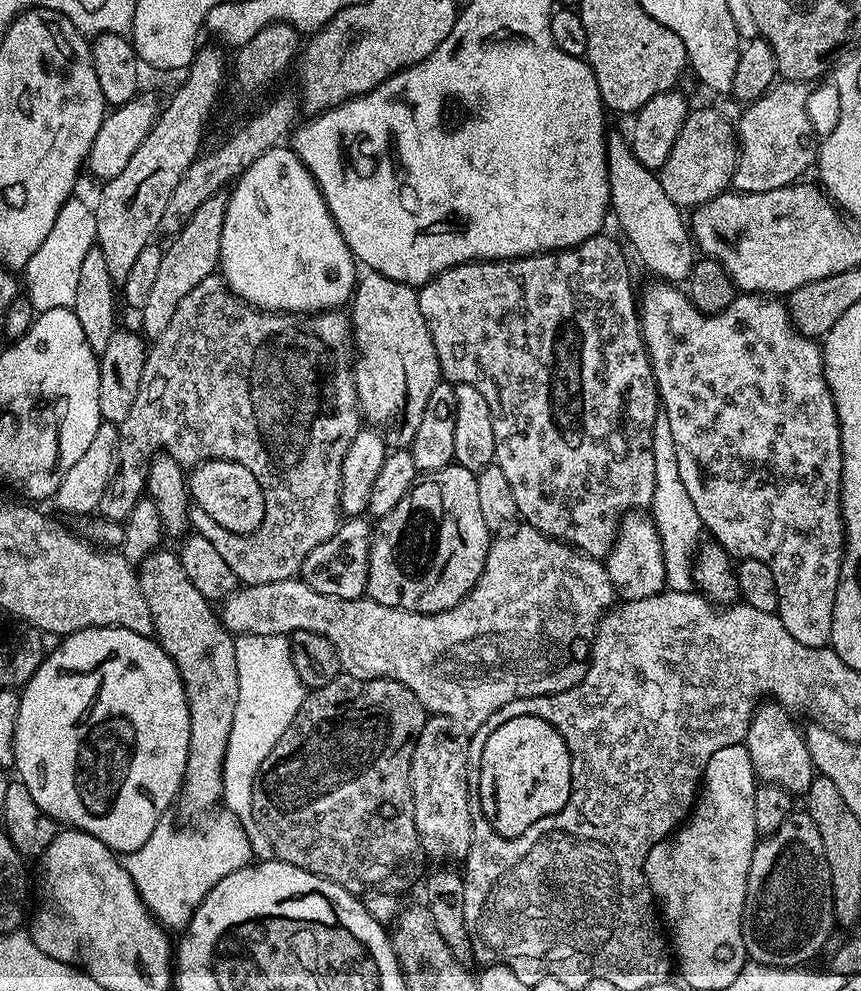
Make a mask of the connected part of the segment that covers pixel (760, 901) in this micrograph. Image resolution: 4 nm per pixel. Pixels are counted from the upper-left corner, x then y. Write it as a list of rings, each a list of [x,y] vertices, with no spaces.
[[[793,814],[786,818],[786,822],[782,822],[782,826],[778,826],[778,830],[774,830],[774,834],[763,837],[757,843],[752,861],[750,862],[750,870],[748,871],[748,885],[746,886],[746,898],[744,899],[744,913],[742,914],[742,938],[744,945],[748,951],[748,960],[758,964],[768,964],[772,968],[794,968],[797,966],[807,965],[820,952],[820,947],[828,940],[828,935],[834,929],[834,917],[832,915],[832,883],[830,882],[830,866],[826,866],[826,854],[822,846],[822,834],[818,834],[818,826],[814,826],[814,822],[806,814]]]

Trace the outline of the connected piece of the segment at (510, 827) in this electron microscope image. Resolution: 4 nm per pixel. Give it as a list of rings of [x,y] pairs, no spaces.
[[[515,716],[510,718],[510,722],[502,722],[502,726],[498,726],[494,730],[494,734],[490,734],[490,738],[486,738],[486,746],[482,750],[480,759],[480,771],[474,776],[474,792],[475,795],[476,792],[480,795],[478,806],[492,823],[498,835],[509,838],[517,836],[530,830],[530,826],[534,826],[534,822],[538,822],[538,818],[546,818],[550,814],[562,810],[562,806],[566,806],[566,802],[570,798],[571,789],[570,750],[562,738],[562,734],[558,734],[558,730],[554,726],[550,726],[550,722],[533,716]]]

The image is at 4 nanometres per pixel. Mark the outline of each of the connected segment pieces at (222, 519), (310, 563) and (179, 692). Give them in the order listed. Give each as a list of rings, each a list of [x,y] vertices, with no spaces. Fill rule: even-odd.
[[[206,460],[191,469],[187,481],[191,503],[206,510],[226,530],[233,531],[236,535],[246,535],[262,522],[262,486],[258,486],[258,478],[254,478],[246,466],[238,466],[238,462],[229,460]]]
[[[348,518],[337,528],[336,533],[326,542],[314,546],[310,554],[302,562],[298,573],[310,590],[318,590],[318,594],[326,594],[343,600],[359,600],[365,595],[364,587],[368,577],[368,559],[370,558],[370,542],[373,525],[364,518]]]
[[[87,628],[78,630],[74,634],[63,637],[52,652],[45,655],[35,674],[28,679],[20,692],[20,705],[18,706],[18,726],[14,734],[14,754],[16,755],[15,775],[30,790],[34,802],[50,818],[56,820],[57,825],[77,828],[83,832],[94,834],[107,848],[117,854],[127,854],[138,850],[150,834],[165,819],[164,811],[171,804],[177,803],[180,794],[180,785],[184,782],[186,770],[186,754],[190,742],[190,710],[182,678],[176,669],[176,663],[170,654],[164,652],[152,636],[134,634],[134,630],[125,628]]]

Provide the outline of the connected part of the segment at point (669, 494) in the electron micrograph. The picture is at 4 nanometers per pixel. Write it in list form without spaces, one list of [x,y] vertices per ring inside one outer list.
[[[657,415],[654,422],[654,498],[650,509],[652,521],[662,542],[662,558],[666,566],[665,585],[674,592],[691,592],[694,588],[694,561],[702,543],[705,526],[694,510],[694,502],[678,471],[678,454],[674,450],[674,437],[670,434],[670,422]]]

